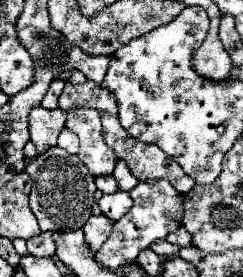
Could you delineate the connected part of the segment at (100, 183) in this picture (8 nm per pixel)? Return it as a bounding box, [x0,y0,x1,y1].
[95,175,117,193]

